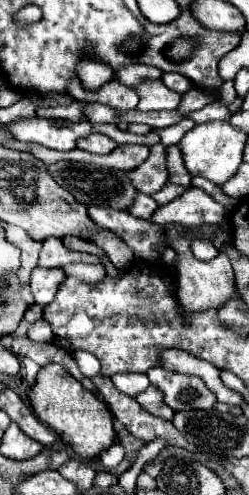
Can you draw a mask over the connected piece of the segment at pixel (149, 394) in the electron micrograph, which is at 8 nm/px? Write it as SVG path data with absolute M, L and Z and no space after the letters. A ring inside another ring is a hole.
M148 387L146 391L142 391L136 401L146 409L150 411L154 417L160 417L164 421L172 421L172 415L174 411L170 411L170 407L166 407L166 403L162 403L162 395L158 395L158 391L154 391L152 387Z

